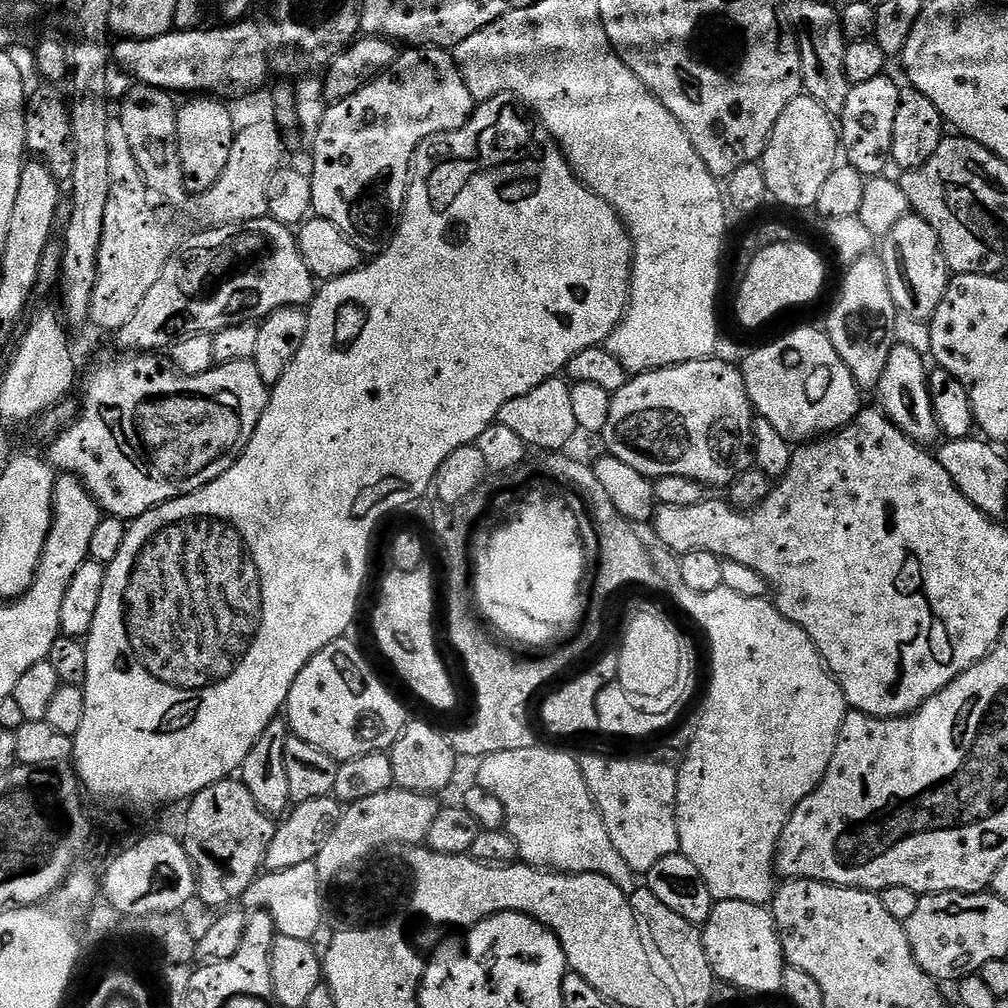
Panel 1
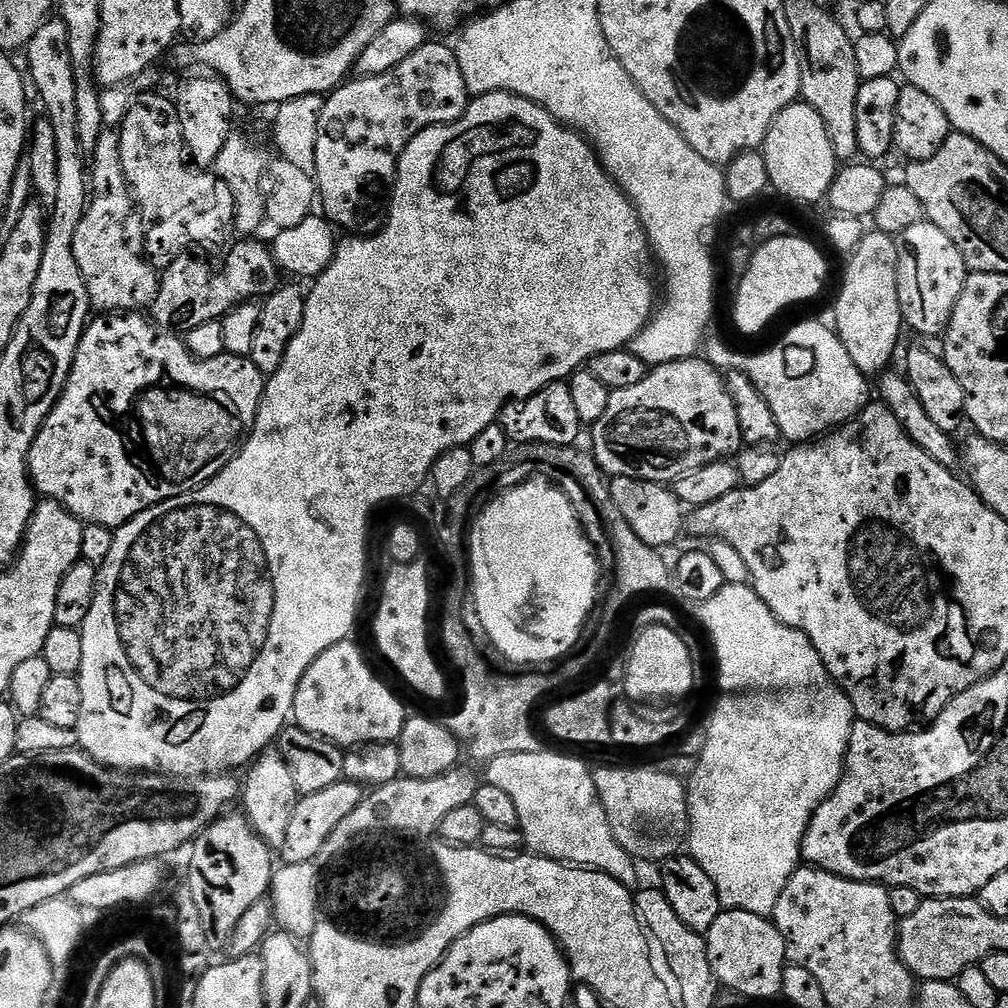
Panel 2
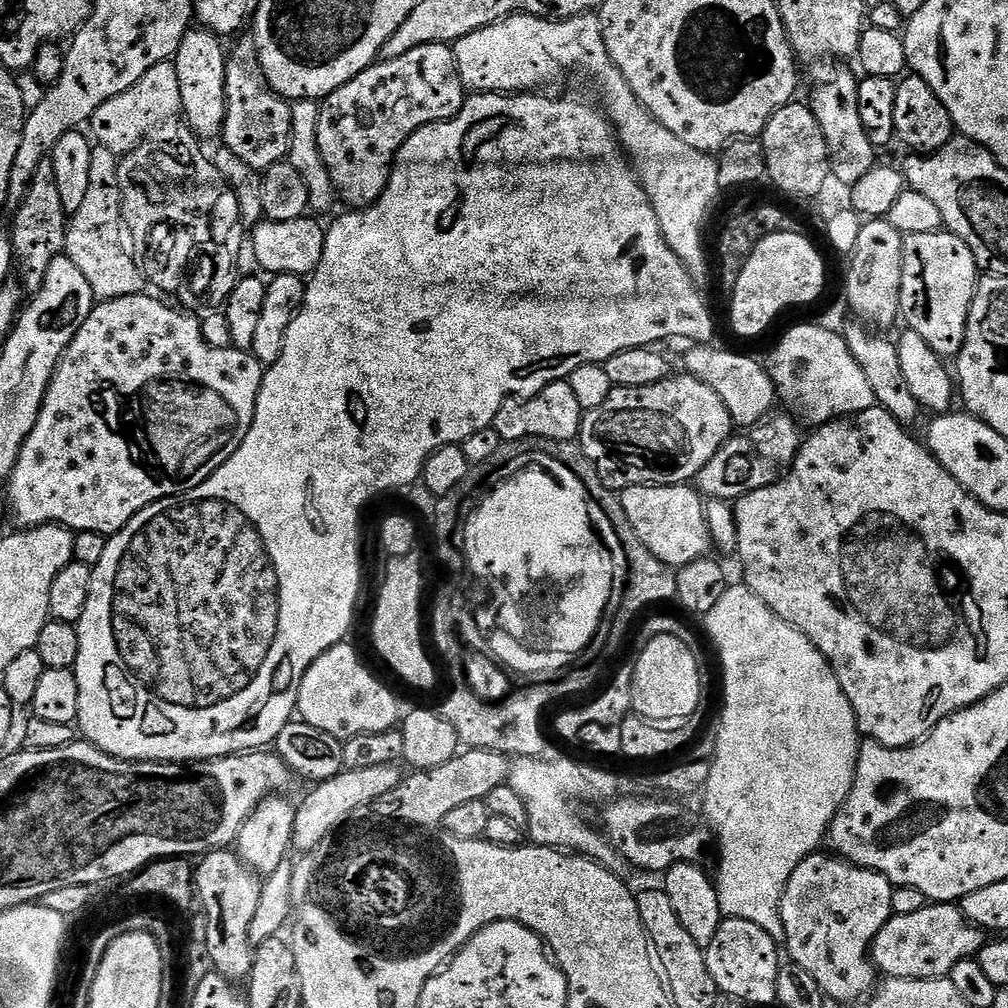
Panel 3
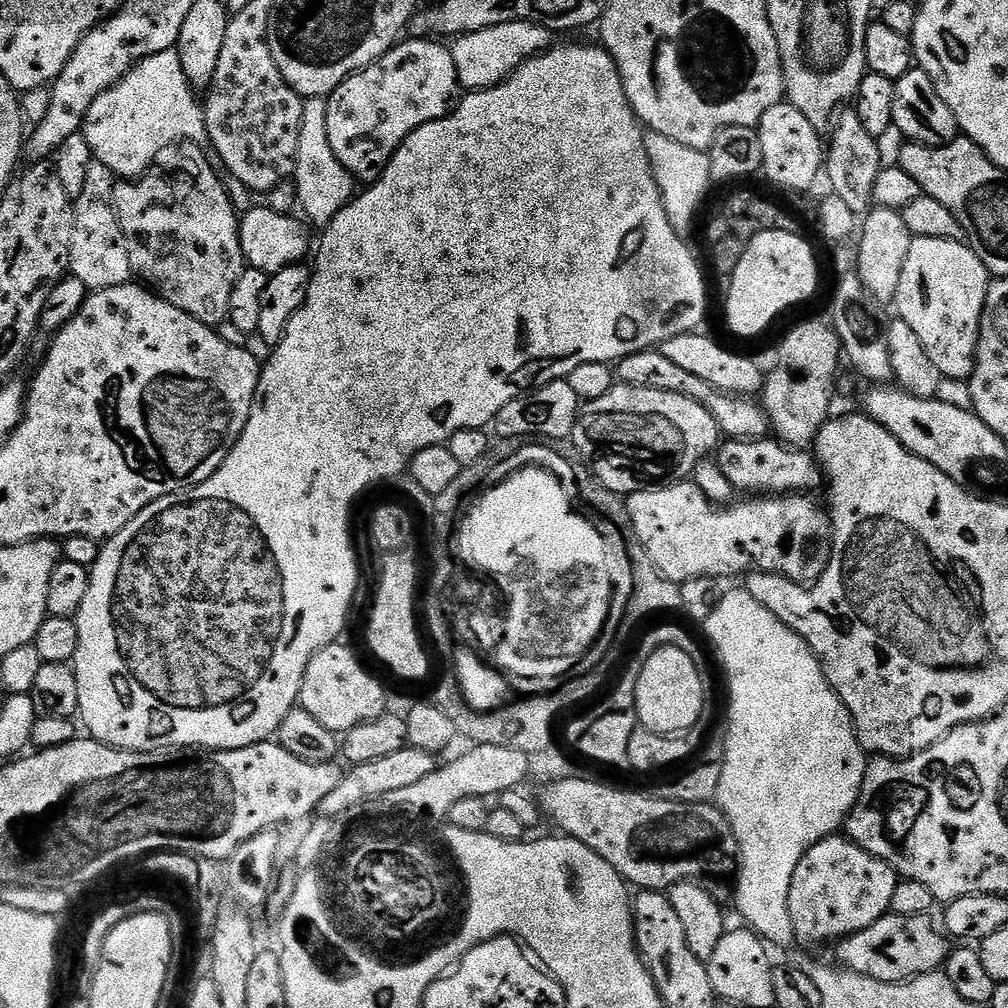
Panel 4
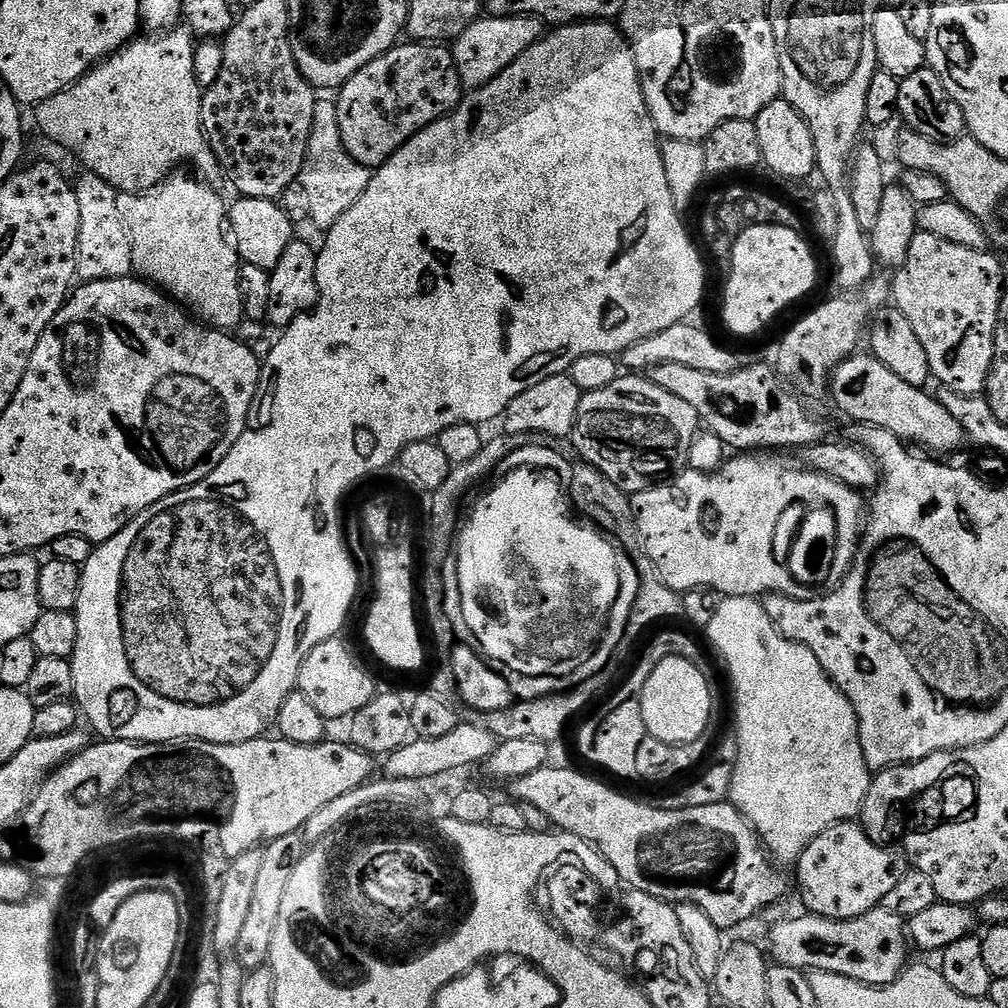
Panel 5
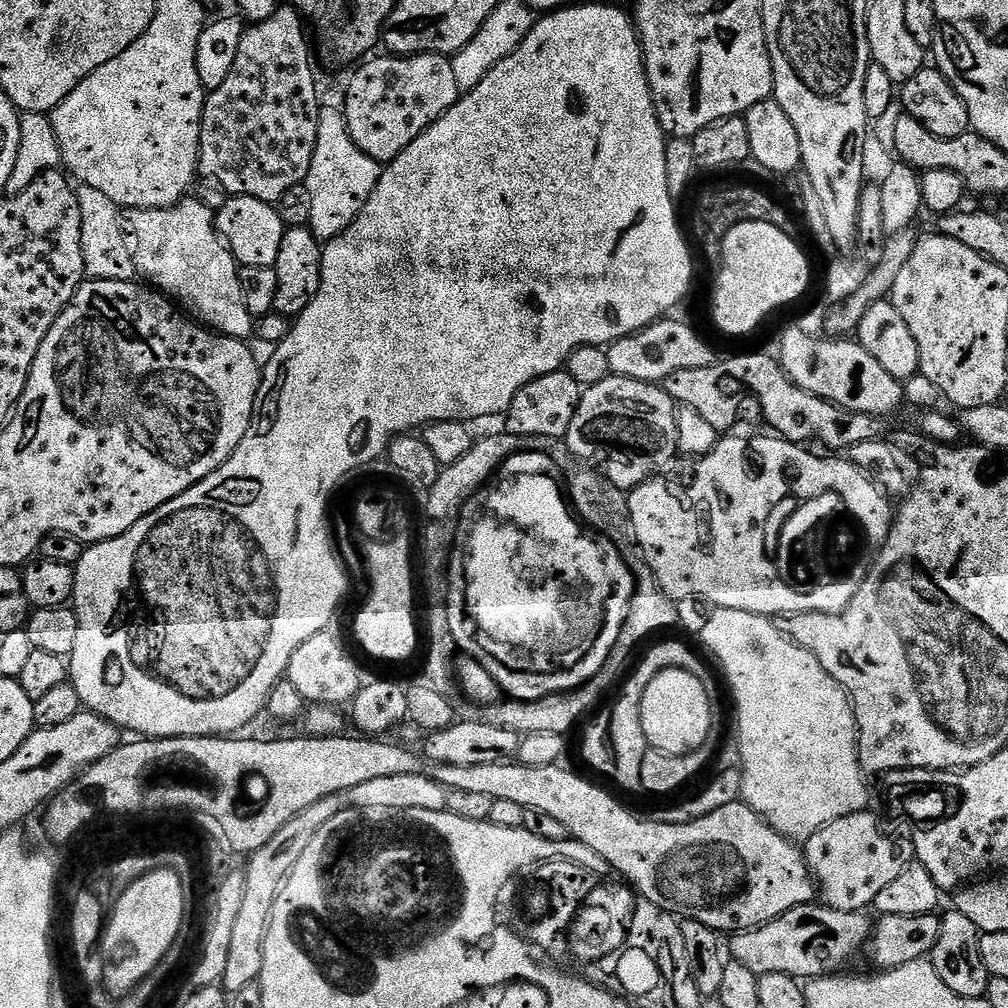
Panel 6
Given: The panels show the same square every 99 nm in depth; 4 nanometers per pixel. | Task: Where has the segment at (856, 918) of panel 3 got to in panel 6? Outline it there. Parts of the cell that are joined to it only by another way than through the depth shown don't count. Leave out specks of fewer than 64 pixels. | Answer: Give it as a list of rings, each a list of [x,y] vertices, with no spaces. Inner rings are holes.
[[[872,810],[846,814],[846,818],[822,826],[818,834],[803,841],[802,851],[816,882],[819,899],[829,908],[847,912],[871,909],[878,894],[898,878],[906,863]]]

